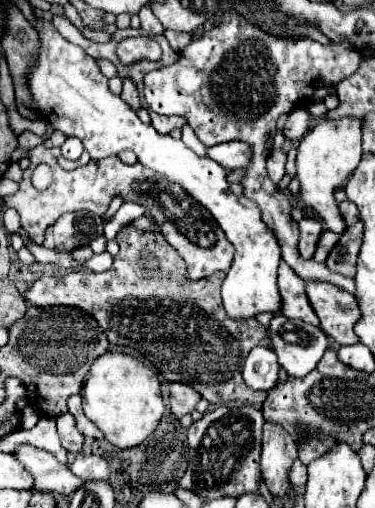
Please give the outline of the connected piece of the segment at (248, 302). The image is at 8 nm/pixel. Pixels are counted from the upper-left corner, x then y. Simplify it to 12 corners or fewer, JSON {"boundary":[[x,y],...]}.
{"boundary":[[49,21],[27,87],[91,159],[139,163],[211,211],[229,319],[281,313],[281,251],[227,171],[143,123]]}

